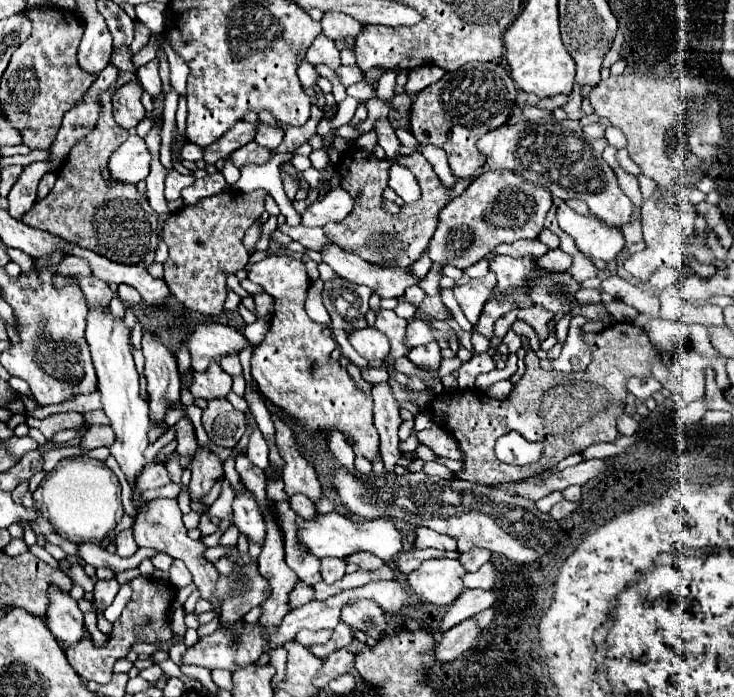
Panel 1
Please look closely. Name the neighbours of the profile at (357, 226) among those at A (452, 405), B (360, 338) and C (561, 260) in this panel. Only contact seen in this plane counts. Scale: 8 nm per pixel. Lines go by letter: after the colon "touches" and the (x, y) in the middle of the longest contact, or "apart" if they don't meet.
A: apart
B: apart
C: apart

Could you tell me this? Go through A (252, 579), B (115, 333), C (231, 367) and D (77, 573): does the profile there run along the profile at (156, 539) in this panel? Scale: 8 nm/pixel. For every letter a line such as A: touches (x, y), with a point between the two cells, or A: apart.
A: touches (216, 588)
B: touches (146, 510)
C: apart
D: apart

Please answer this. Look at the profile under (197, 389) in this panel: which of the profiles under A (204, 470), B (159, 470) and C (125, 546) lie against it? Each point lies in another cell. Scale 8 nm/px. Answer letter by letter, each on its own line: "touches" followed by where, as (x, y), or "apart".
A: apart
B: apart
C: apart

